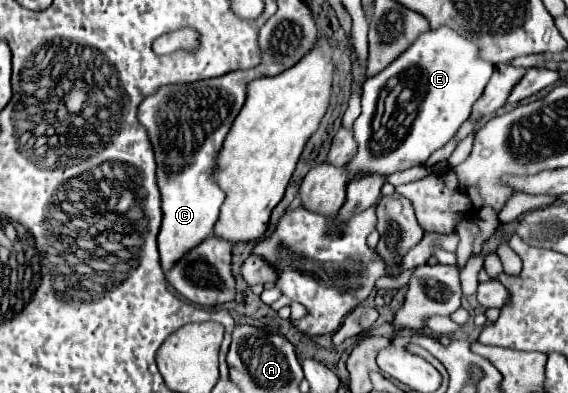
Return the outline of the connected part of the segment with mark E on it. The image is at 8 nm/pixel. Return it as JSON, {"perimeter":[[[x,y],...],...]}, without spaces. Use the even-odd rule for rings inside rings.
{"perimeter":[[[450,28],[428,30],[418,36],[418,40],[386,70],[364,82],[362,114],[354,122],[354,140],[358,144],[358,150],[346,162],[348,180],[366,174],[378,174],[388,178],[394,172],[426,164],[426,160],[438,148],[442,148],[458,132],[460,124],[470,116],[472,104],[482,96],[492,72],[494,66],[478,56],[476,46]]]}

